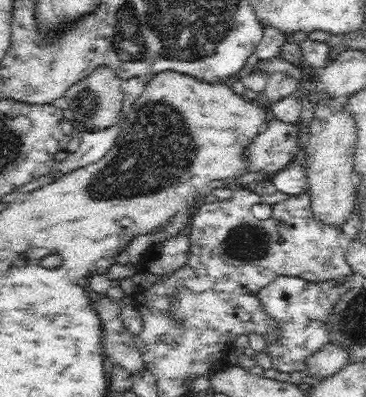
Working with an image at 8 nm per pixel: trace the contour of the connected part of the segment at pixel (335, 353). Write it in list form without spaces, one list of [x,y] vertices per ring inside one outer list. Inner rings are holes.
[[[329,342],[307,358],[303,373],[316,378],[329,377],[341,371],[350,361],[349,350]]]

